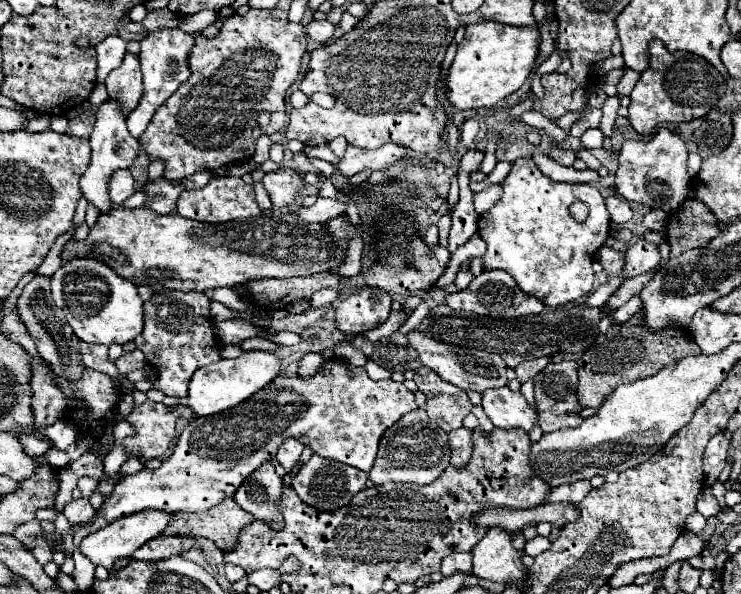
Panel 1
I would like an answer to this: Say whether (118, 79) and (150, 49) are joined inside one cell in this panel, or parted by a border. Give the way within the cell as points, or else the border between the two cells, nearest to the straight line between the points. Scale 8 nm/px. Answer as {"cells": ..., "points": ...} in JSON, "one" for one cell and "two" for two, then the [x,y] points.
{"cells":"two","points":[[126,117],[128,117],[128,115],[132,112],[132,109],[136,108],[136,105],[139,105],[140,97],[142,96],[144,90],[138,54]]}

